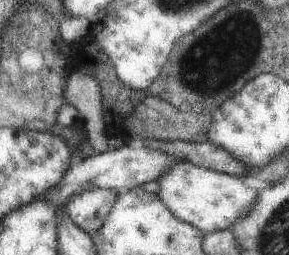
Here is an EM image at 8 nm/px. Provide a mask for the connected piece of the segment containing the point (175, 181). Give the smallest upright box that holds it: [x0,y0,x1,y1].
[155,161,257,234]

